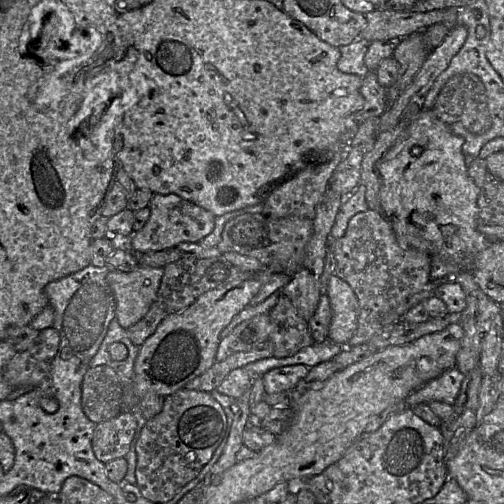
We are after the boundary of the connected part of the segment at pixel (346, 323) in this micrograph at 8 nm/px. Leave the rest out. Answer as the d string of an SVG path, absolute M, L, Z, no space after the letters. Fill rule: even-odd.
M336 274L329 278L325 293L332 312L327 339L345 348L358 327L360 307L357 296L350 285Z

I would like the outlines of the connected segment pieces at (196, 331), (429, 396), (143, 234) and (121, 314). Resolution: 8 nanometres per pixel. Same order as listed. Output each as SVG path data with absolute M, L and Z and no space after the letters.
M267 268L232 288L205 292L180 312L167 316L155 332L139 346L134 364L134 393L142 398L147 393L166 397L206 372L215 362L221 332L247 307L262 285L274 272Z
M457 367L443 372L438 378L426 383L406 398L408 408L431 401L445 402L454 405L460 392L465 375Z
M154 194L149 207L151 214L143 228L134 232L128 241L121 242L135 254L162 251L182 243L200 243L215 227L216 216L213 213L176 194Z
M138 265L131 272L112 270L107 282L112 288L115 300L115 317L124 328L141 320L156 298L164 268Z

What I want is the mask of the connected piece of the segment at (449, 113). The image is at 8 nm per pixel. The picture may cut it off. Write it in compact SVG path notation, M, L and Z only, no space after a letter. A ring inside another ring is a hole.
M460 73L450 78L432 111L449 127L461 123L472 134L483 134L492 126L485 86L472 73Z

